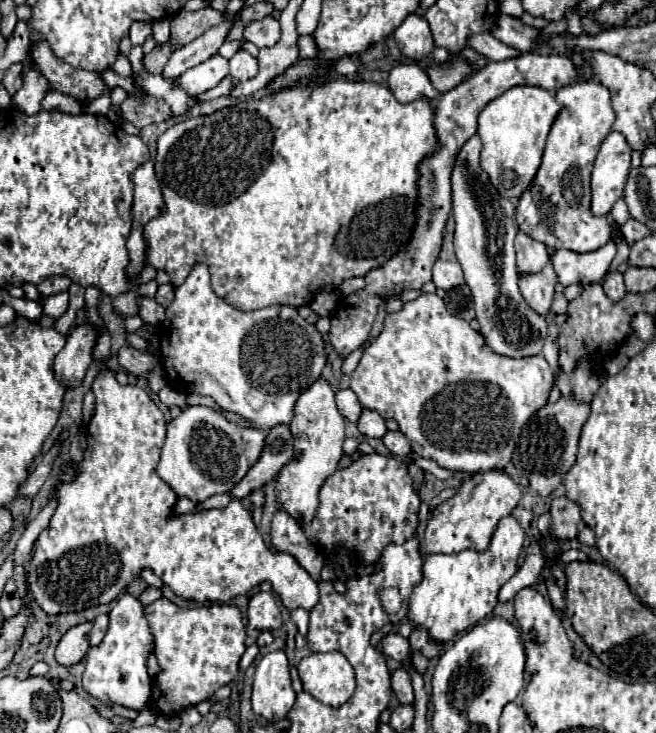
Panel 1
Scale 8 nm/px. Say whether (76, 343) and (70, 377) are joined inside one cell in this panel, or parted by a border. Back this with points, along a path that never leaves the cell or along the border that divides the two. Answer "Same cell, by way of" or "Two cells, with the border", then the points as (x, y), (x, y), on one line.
Same cell, by way of (68, 363)

